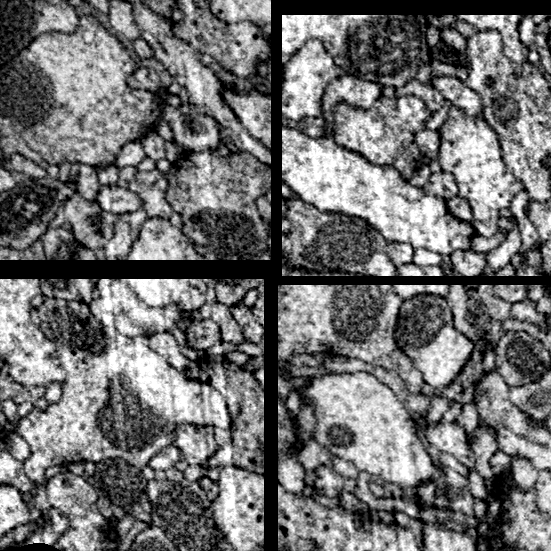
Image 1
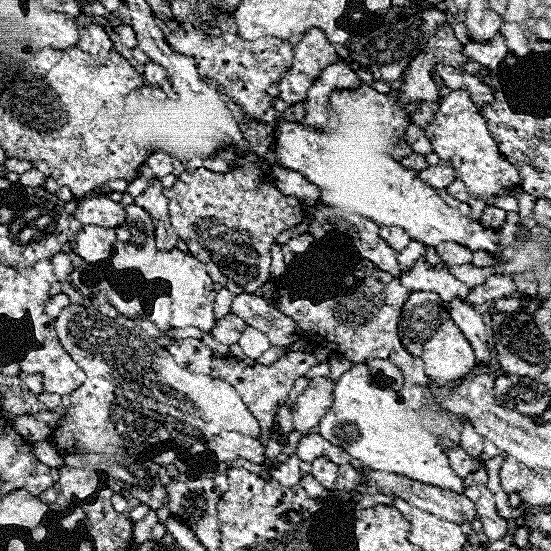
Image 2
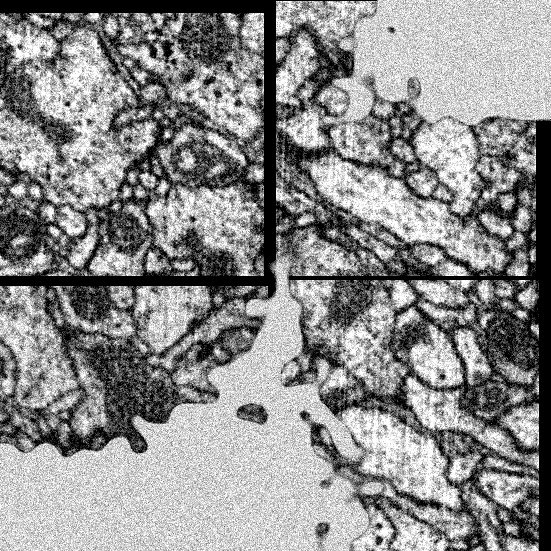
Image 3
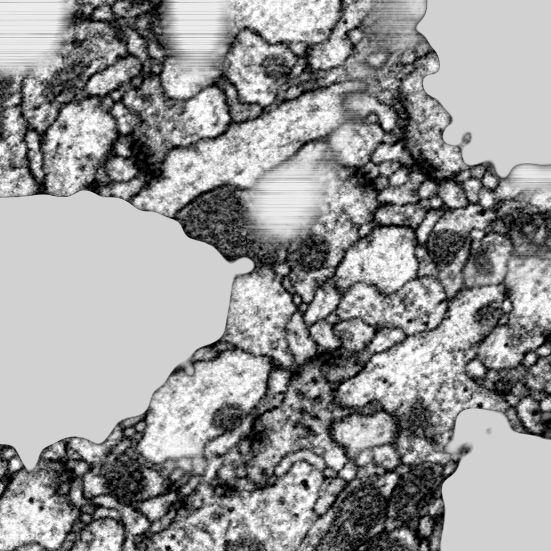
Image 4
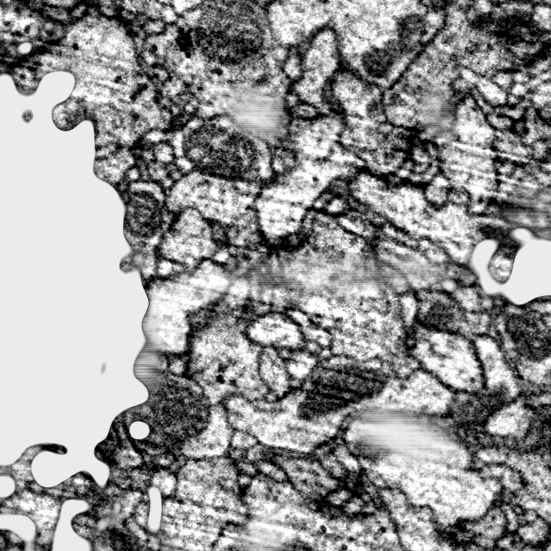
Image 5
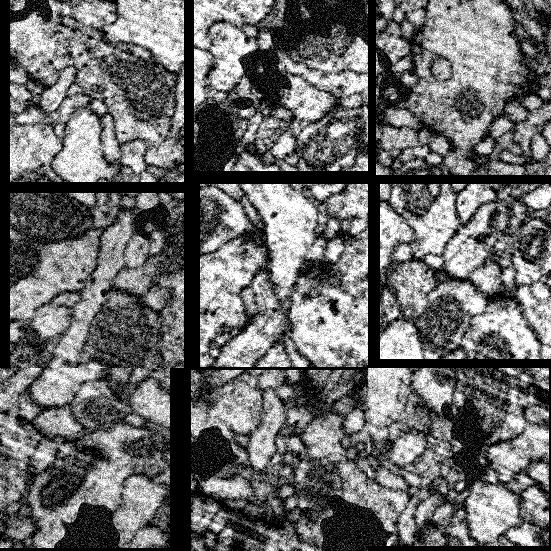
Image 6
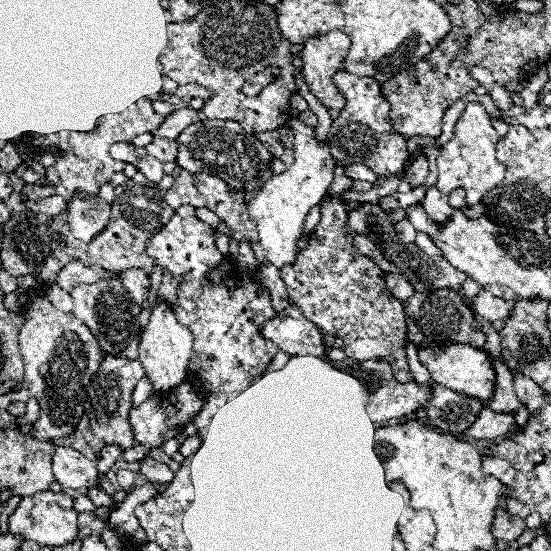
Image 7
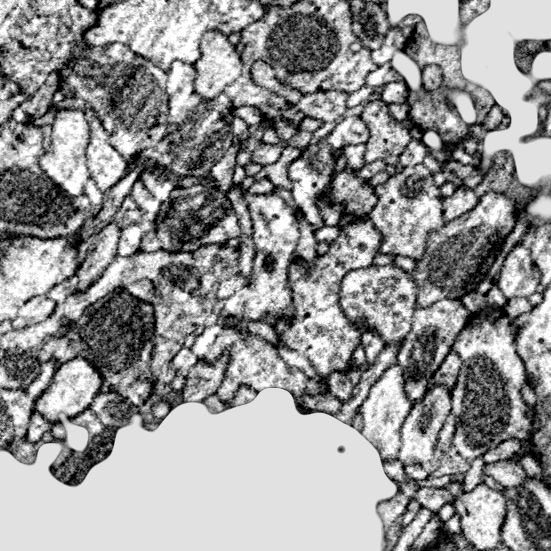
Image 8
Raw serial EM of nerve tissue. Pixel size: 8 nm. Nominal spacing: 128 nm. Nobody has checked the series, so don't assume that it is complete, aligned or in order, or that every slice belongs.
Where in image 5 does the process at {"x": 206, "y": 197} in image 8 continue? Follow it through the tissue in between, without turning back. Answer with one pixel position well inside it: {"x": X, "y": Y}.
{"x": 419, "y": 272}

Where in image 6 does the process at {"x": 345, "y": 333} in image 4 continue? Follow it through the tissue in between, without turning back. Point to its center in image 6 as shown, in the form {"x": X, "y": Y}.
{"x": 237, "y": 358}

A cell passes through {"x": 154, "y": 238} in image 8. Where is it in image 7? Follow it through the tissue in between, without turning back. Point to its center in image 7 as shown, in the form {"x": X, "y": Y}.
{"x": 405, "y": 232}

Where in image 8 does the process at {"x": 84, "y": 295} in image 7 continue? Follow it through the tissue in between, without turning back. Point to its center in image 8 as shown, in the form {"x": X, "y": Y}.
{"x": 434, "y": 330}

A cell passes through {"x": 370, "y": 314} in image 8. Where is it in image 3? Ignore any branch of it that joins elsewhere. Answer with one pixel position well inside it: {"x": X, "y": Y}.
{"x": 121, "y": 293}

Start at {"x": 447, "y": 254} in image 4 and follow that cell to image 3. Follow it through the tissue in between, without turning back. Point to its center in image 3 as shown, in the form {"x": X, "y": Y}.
{"x": 81, "y": 251}

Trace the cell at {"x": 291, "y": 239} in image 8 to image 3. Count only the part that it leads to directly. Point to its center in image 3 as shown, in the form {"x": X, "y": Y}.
{"x": 306, "y": 132}

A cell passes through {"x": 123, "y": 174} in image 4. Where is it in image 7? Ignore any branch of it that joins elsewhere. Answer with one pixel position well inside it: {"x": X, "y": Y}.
{"x": 436, "y": 205}

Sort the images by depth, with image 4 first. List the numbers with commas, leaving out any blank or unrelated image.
4, 1, 2, 3, 5, 7, 6, 8

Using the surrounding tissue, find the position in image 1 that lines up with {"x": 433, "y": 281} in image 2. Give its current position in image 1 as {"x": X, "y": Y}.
{"x": 435, "y": 290}

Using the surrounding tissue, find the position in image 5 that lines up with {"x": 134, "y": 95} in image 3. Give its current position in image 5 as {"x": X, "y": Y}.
{"x": 146, "y": 82}

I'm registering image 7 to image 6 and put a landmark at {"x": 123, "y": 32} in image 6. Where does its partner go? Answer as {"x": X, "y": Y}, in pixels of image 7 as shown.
{"x": 437, "y": 34}

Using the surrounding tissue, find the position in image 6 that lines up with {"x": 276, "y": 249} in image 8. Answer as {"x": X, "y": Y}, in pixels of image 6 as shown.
{"x": 292, "y": 249}

